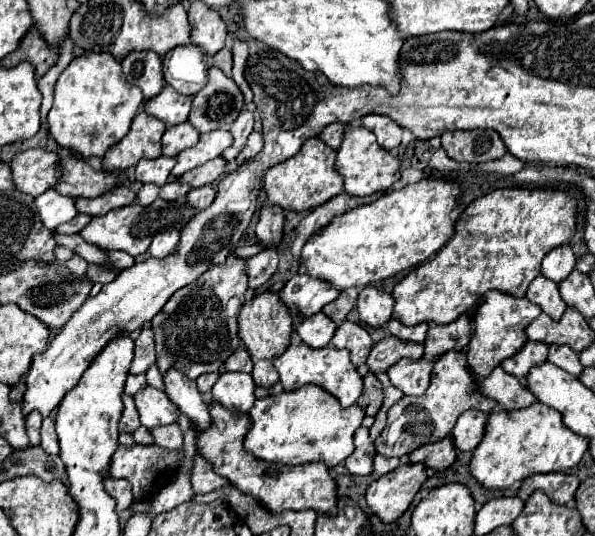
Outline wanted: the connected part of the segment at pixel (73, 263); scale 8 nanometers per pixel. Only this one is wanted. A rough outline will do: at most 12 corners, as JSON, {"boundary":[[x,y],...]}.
{"boundary":[[79,255],[65,265],[73,277],[85,275],[87,261]]}

